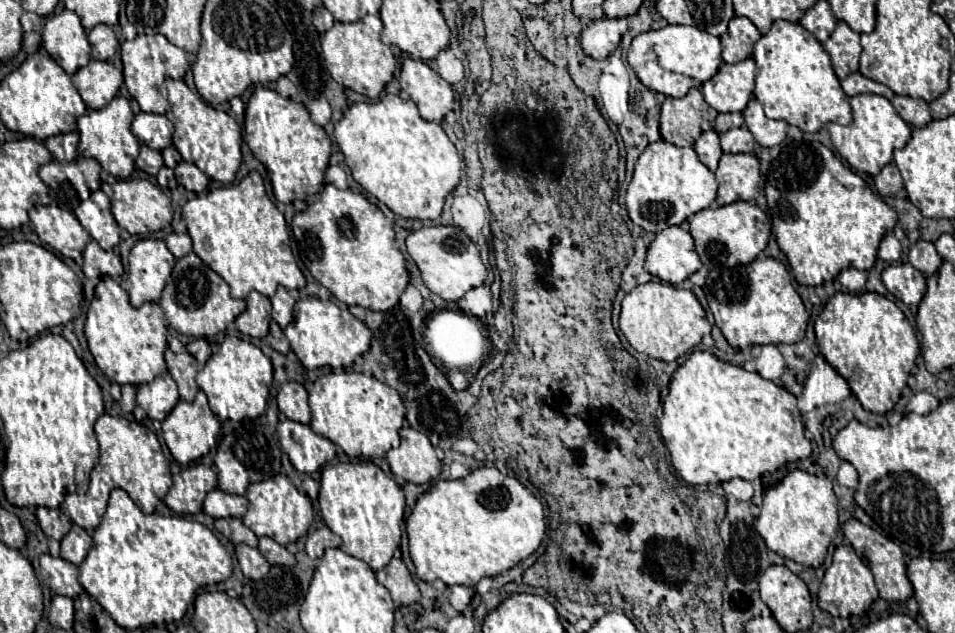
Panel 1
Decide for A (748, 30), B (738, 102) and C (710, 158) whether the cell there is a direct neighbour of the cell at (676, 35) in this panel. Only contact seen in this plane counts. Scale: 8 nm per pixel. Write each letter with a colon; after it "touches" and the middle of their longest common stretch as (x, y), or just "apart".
A: touches (721, 49)
B: touches (711, 77)
C: apart

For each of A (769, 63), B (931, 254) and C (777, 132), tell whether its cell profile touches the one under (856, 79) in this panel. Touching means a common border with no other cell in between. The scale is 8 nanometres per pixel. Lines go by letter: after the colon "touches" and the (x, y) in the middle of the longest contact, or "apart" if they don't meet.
A: touches (843, 89)
B: apart
C: apart

